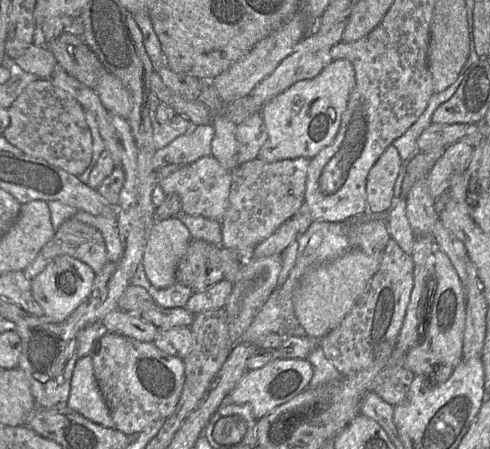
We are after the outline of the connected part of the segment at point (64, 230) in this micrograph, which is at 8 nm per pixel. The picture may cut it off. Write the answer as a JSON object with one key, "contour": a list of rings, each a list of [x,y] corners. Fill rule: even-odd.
{"contour":[[[76,218],[65,221],[54,237],[24,270],[24,276],[33,281],[57,257],[70,256],[88,265],[98,274],[109,263],[101,232]]]}

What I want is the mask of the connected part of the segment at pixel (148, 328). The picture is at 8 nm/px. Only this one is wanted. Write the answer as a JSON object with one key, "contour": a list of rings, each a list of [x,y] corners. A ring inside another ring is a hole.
{"contour":[[[116,309],[107,314],[101,324],[108,333],[122,335],[140,342],[153,343],[158,328],[150,322],[143,321],[137,313],[127,313]]]}

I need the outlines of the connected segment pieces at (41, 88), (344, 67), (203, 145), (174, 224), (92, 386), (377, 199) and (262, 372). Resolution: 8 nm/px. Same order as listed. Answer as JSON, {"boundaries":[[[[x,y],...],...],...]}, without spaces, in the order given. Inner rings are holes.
{"boundaries":[[[[33,81],[8,108],[8,113],[10,124],[3,136],[10,144],[77,178],[86,171],[92,160],[92,135],[83,108],[66,91],[48,81]]],[[[347,59],[332,60],[315,77],[298,81],[266,102],[261,109],[267,139],[258,159],[276,162],[306,157],[312,159],[336,137],[349,95],[356,83],[355,70]]],[[[211,124],[193,126],[164,148],[156,150],[152,158],[154,170],[169,164],[188,165],[210,154],[214,129]]],[[[176,218],[153,225],[147,236],[141,266],[155,288],[163,289],[176,283],[177,265],[191,240],[186,226]]],[[[91,356],[79,358],[75,364],[67,406],[96,424],[115,429],[110,410],[94,376]]],[[[389,145],[370,169],[366,193],[368,210],[371,213],[387,213],[401,163],[397,148]]],[[[275,359],[261,368],[248,370],[228,395],[227,402],[250,406],[258,420],[308,388],[312,377],[313,367],[307,359]]]]}

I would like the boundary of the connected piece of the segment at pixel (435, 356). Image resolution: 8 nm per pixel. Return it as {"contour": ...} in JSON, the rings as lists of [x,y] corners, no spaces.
{"contour":[[[438,247],[434,249],[432,294],[429,300],[424,332],[405,356],[404,367],[415,376],[428,373],[428,382],[442,384],[463,360],[463,336],[465,329],[466,305],[463,284],[449,257]]]}

